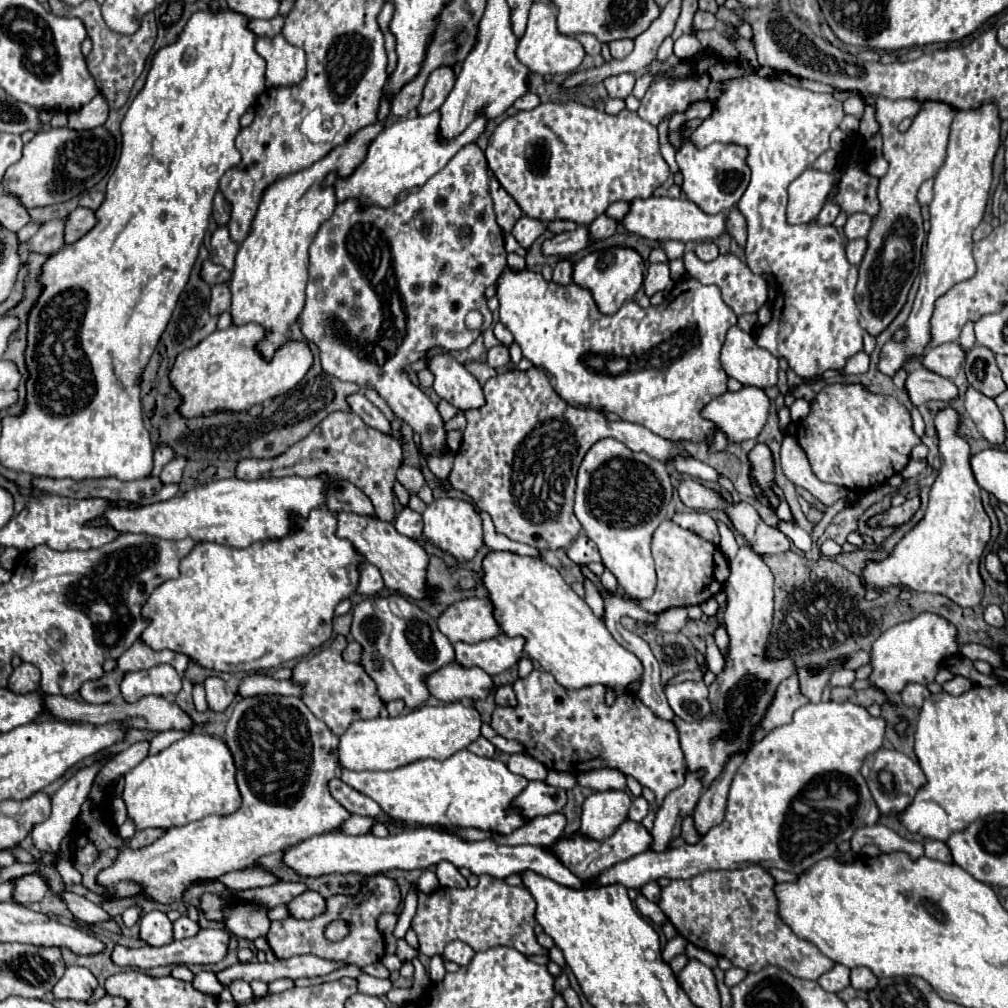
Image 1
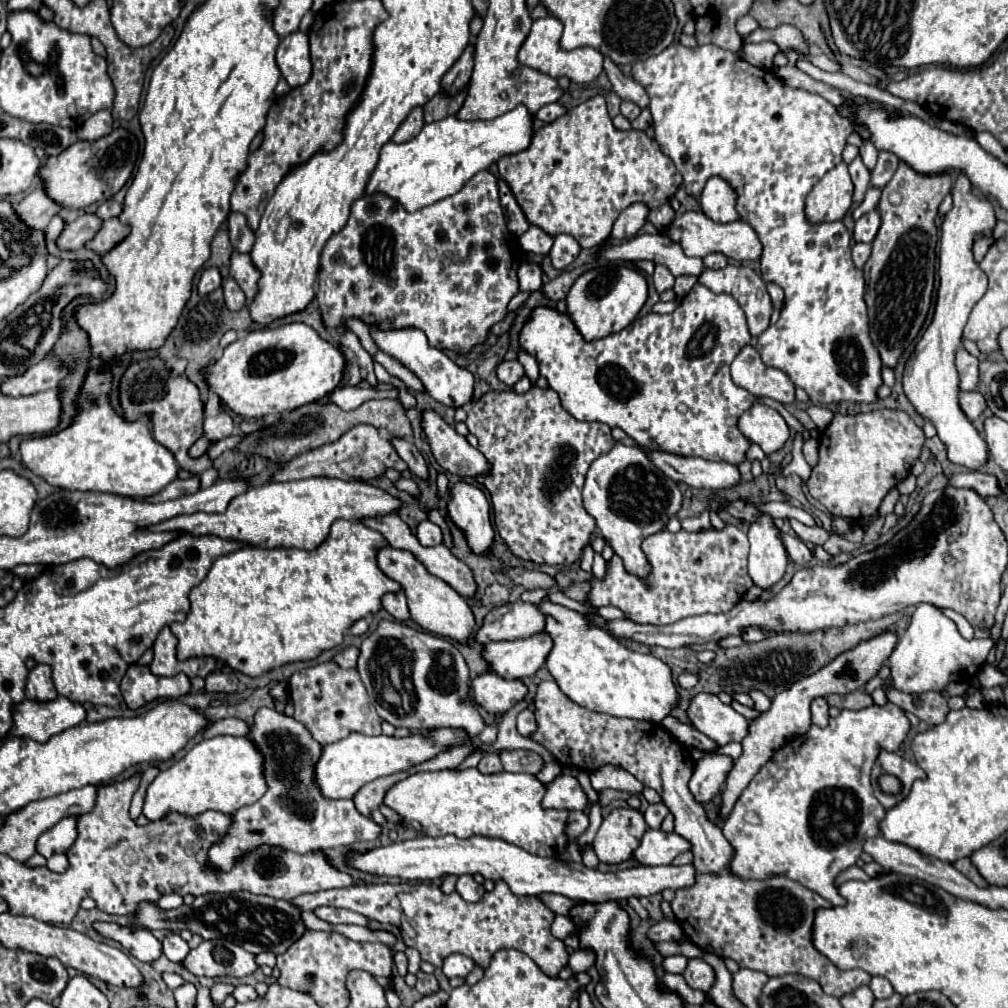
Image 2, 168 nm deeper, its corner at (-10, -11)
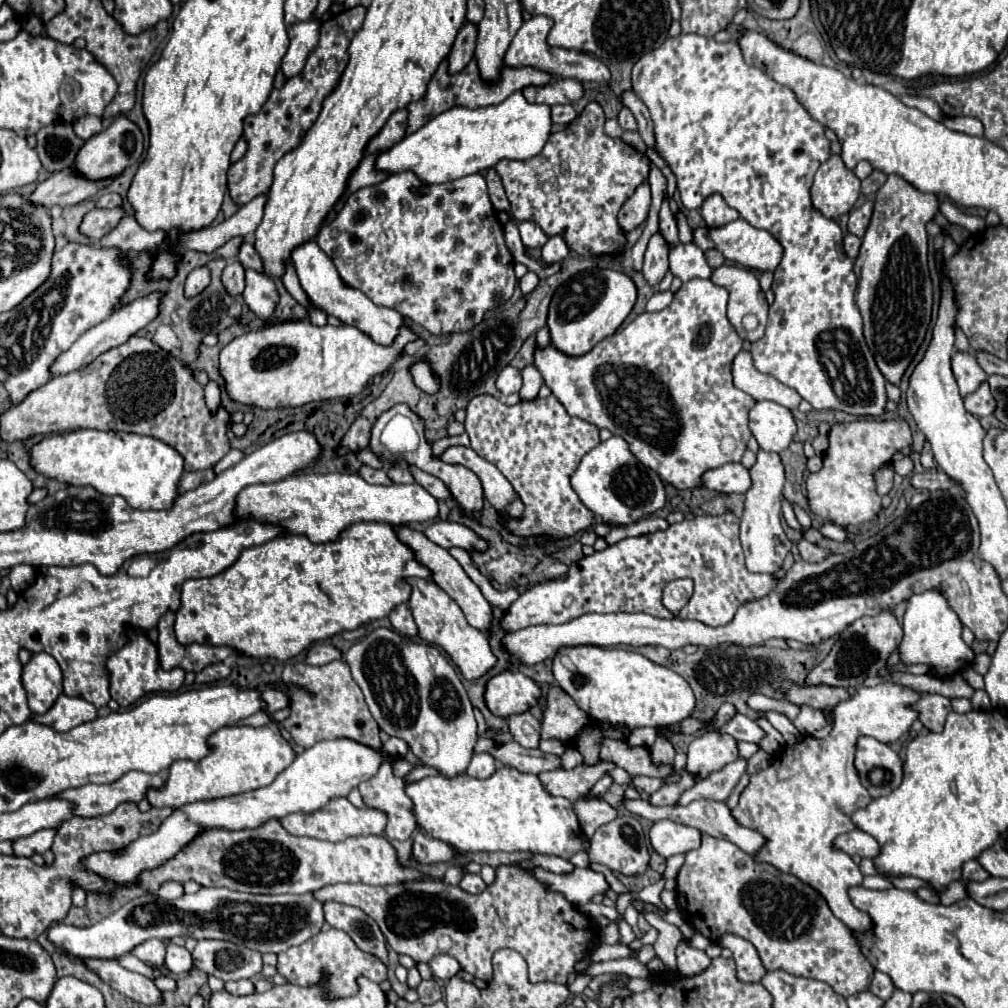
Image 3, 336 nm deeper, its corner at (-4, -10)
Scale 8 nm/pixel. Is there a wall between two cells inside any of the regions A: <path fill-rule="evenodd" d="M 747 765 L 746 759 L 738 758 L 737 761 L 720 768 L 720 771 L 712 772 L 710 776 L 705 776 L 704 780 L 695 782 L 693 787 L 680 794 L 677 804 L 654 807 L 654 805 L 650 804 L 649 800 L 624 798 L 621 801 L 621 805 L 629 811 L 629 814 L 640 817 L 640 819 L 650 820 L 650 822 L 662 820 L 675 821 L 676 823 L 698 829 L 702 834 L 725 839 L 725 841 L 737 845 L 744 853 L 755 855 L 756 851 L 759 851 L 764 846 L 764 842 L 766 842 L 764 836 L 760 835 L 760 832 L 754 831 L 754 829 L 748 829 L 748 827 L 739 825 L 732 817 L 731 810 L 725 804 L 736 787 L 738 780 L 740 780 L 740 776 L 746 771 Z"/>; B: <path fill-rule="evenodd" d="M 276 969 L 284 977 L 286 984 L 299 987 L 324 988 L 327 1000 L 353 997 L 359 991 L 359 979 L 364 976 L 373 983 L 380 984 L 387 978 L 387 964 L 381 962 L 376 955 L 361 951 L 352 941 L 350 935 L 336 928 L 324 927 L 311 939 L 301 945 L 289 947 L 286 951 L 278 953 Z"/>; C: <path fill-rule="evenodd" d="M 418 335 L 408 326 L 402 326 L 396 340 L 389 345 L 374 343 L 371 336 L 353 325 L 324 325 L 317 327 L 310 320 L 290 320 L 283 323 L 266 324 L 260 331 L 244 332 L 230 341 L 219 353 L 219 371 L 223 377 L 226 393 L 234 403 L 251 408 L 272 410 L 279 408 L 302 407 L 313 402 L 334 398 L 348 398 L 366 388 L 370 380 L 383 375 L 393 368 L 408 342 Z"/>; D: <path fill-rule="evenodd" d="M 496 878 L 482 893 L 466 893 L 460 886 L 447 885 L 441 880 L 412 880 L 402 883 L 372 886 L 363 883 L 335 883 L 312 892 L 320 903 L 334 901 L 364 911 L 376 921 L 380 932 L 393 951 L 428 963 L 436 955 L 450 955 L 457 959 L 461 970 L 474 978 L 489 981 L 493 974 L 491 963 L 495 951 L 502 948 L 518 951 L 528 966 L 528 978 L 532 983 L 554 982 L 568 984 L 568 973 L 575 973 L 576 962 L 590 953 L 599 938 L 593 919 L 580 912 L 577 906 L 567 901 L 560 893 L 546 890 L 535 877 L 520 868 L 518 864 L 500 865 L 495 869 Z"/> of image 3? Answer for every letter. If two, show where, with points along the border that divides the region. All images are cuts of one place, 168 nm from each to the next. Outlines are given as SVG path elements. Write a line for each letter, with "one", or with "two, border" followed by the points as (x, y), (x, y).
A: two, border (724, 802), (720, 800), (697, 799), (689, 803), (677, 804)
B: one
C: one
D: one

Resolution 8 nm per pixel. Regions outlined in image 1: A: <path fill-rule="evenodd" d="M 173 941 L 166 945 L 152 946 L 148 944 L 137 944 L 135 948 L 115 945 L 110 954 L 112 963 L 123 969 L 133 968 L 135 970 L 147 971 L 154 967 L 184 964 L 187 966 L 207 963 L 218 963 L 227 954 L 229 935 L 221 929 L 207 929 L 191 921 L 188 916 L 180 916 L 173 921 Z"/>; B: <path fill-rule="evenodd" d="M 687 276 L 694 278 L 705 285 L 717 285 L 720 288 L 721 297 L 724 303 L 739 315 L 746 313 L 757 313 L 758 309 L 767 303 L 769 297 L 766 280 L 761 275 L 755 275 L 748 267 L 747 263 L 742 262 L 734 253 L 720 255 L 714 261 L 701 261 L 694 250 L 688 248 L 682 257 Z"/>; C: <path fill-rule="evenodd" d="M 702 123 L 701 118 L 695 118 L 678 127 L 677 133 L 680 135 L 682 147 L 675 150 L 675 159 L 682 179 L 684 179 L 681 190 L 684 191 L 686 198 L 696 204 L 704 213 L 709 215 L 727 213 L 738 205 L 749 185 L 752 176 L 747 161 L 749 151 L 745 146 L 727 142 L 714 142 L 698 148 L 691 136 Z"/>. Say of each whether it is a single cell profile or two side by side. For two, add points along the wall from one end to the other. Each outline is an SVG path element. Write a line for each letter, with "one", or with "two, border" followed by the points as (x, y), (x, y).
A: two, border (200, 927), (191, 936), (173, 940)
B: one
C: one

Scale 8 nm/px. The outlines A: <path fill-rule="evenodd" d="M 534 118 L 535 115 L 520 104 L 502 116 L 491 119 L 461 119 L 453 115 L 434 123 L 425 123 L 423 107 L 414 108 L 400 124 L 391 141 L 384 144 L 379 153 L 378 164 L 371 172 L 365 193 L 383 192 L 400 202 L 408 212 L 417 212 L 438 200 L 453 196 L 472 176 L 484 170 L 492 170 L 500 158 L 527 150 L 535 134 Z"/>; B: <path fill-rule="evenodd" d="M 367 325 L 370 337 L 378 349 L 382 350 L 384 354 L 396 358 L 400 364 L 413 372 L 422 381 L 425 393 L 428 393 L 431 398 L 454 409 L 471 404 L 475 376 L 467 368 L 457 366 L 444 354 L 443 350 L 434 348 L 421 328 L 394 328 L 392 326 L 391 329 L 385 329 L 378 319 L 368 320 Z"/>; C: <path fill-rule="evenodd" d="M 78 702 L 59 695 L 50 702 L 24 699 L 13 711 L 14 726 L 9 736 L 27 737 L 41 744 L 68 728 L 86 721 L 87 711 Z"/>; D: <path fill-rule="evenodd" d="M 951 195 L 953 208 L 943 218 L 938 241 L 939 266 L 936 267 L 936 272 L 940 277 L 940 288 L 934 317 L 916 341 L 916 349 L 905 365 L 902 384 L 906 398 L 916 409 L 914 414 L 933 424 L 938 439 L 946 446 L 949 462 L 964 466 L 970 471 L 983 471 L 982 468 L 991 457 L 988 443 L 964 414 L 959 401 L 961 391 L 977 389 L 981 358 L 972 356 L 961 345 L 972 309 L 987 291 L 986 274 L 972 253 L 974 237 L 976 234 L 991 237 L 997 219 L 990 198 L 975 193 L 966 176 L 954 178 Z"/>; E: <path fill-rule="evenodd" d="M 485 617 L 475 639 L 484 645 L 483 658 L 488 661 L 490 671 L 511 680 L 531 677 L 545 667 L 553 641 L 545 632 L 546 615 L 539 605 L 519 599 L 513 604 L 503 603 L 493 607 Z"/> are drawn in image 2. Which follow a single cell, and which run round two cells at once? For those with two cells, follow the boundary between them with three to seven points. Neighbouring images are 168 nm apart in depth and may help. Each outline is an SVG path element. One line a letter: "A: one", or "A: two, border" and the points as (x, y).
A: two, border (424, 122), (419, 131), (410, 139), (401, 142), (391, 141)
B: one
C: one
D: two, border (960, 346), (955, 351), (954, 364), (959, 379), (958, 387), (961, 390)
E: two, border (544, 631), (537, 631), (516, 639), (490, 641), (484, 645)

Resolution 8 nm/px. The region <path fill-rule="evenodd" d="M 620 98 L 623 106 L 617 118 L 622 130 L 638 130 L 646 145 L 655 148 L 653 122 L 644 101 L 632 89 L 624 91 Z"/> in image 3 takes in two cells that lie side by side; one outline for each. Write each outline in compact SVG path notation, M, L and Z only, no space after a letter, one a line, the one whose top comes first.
M632 89L624 91L620 98L623 106L628 107L634 114L637 121L637 130L641 135L641 139L643 139L650 148L655 148L653 122L644 101L642 101Z
M622 106L619 114L617 115L618 122L622 130L637 130L637 121L634 114L628 107Z

